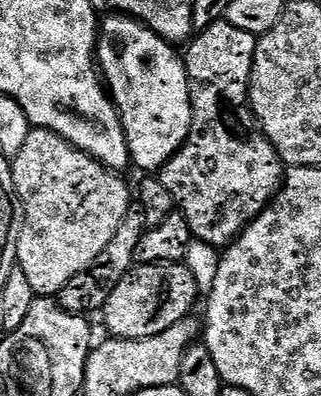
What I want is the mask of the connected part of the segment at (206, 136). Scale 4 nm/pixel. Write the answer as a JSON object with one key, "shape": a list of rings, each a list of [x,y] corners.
{"shape":[[[225,18],[208,26],[207,29],[199,31],[197,35],[189,41],[188,47],[185,49],[187,52],[184,52],[184,63],[186,65],[186,76],[190,79],[190,105],[194,111],[194,117],[190,123],[190,133],[182,144],[182,148],[160,170],[160,179],[162,179],[164,186],[167,187],[168,191],[172,194],[175,209],[181,212],[182,217],[188,222],[191,237],[193,237],[195,241],[202,241],[217,250],[225,249],[237,240],[238,235],[241,234],[241,232],[266,209],[267,204],[274,199],[284,180],[284,165],[282,161],[278,159],[278,151],[274,149],[270,139],[262,133],[262,128],[258,125],[258,120],[254,117],[254,112],[250,109],[250,75],[252,74],[257,45],[258,37],[254,36],[248,30],[240,30],[236,26],[232,26]]]}

